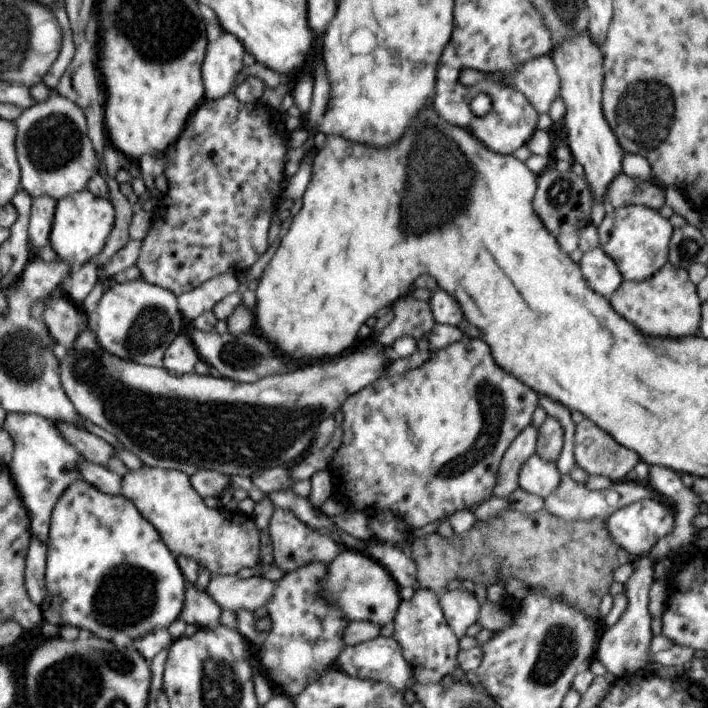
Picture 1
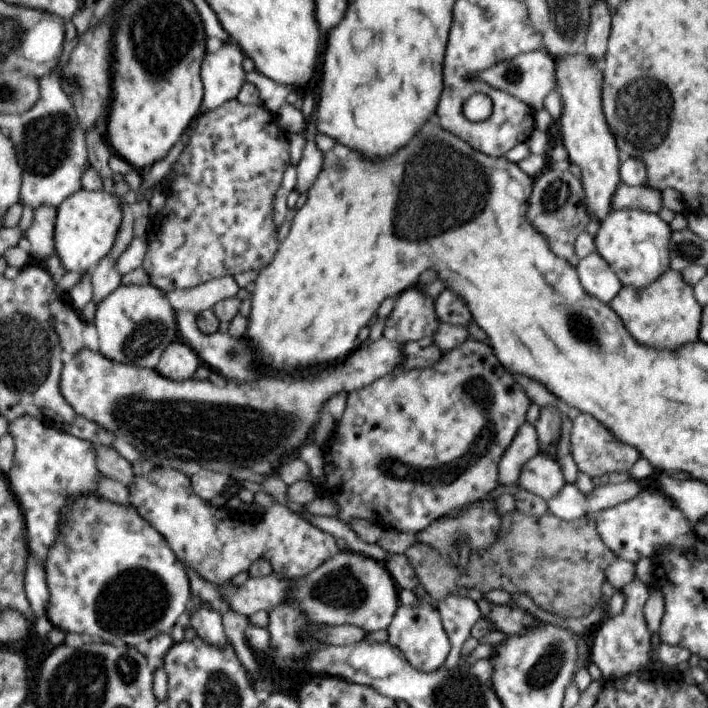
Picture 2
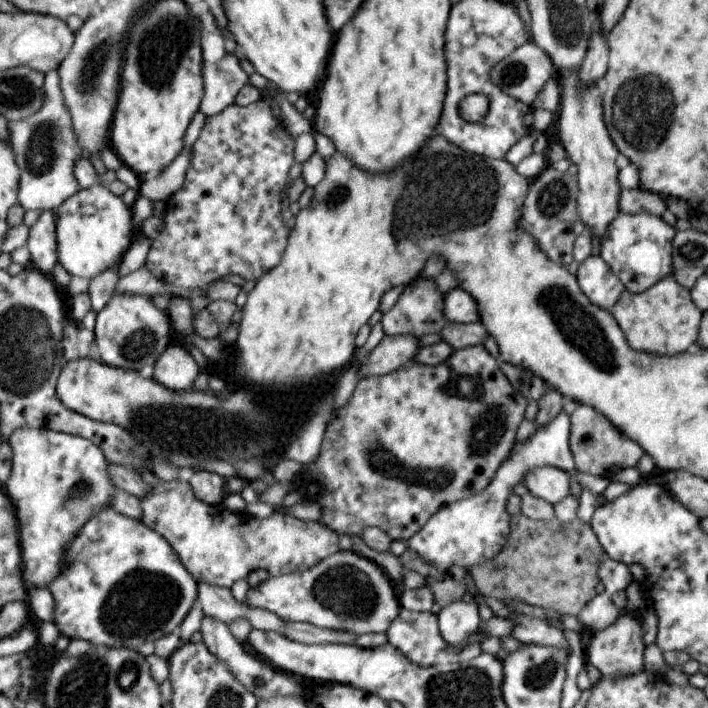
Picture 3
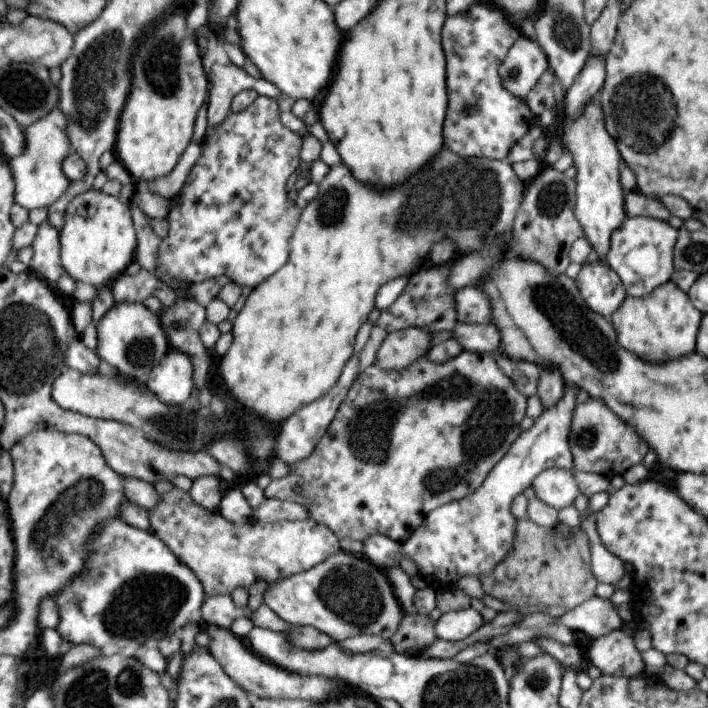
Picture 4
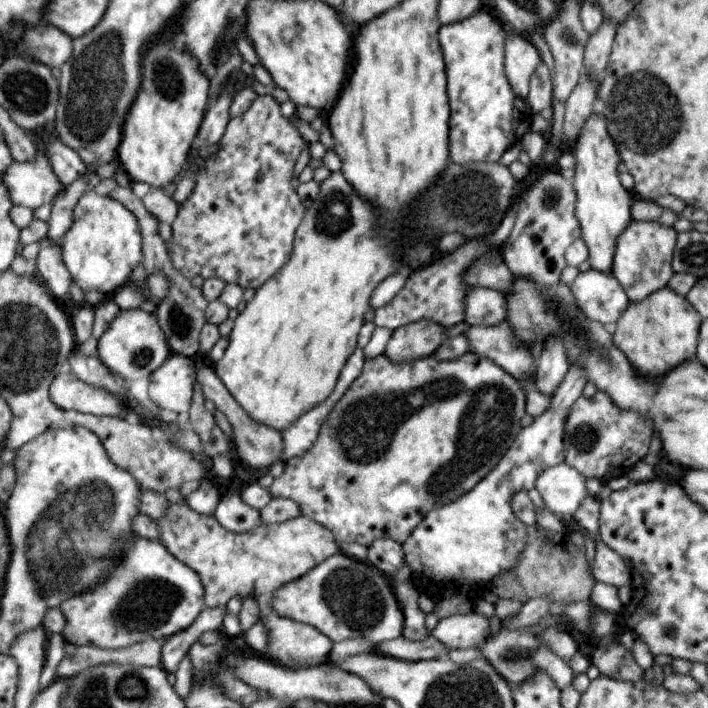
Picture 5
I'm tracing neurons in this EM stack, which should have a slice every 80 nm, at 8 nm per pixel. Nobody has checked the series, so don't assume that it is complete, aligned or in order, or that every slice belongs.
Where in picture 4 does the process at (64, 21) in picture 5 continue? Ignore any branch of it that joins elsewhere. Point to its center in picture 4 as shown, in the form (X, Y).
(65, 1)

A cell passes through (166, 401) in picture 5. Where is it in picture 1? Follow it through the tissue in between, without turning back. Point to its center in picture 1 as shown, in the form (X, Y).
(182, 357)

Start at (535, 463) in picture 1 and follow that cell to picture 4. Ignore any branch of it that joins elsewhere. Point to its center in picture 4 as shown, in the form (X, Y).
(557, 488)

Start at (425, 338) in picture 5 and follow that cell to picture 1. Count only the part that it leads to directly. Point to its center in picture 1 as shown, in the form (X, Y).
(190, 423)

